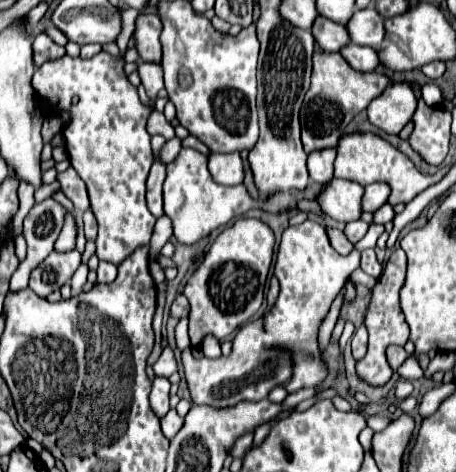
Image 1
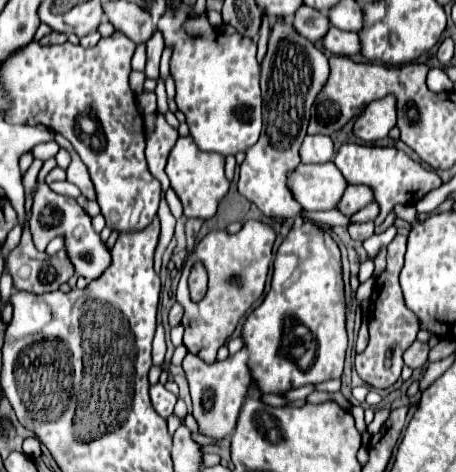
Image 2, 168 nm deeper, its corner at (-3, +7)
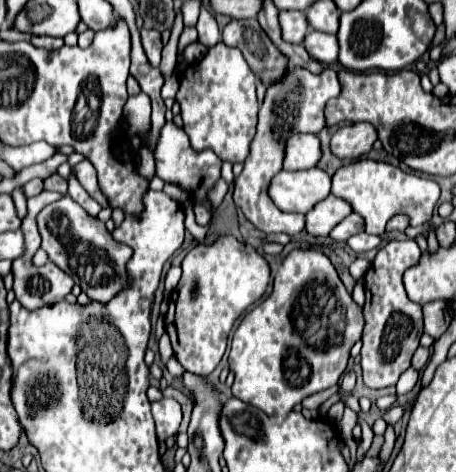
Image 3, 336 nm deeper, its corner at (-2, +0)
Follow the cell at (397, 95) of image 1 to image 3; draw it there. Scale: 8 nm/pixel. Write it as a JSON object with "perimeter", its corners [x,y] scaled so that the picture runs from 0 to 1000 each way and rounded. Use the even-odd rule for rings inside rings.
{"perimeter":[[[779,261],[735,278],[726,290],[726,324],[743,337],[787,337],[809,324],[827,299],[827,278],[809,261]]]}

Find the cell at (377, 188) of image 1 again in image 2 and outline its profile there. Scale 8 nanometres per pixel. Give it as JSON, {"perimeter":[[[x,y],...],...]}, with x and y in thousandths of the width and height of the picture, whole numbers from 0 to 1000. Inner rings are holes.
{"perimeter":[[[768,394],[763,407],[754,407],[754,424],[746,424],[741,441],[759,453],[759,458],[772,458],[776,449],[794,445],[798,432],[811,432],[820,424],[820,407],[811,394]]]}

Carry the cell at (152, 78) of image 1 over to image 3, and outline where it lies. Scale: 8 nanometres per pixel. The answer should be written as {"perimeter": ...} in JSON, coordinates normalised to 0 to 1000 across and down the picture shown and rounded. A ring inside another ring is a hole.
{"perimeter":[[[309,61],[309,91],[314,91],[314,104],[322,112],[322,125],[336,142],[349,142],[349,129],[353,129],[353,70],[340,66],[340,61]]]}

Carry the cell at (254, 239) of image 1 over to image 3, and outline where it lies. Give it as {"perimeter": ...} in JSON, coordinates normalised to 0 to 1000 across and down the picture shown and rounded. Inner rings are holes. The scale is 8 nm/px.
{"perimeter":[[[480,502],[467,519],[436,515],[428,519],[401,549],[401,587],[393,604],[379,612],[371,633],[371,659],[366,659],[366,706],[375,710],[379,731],[379,756],[423,794],[463,794],[471,778],[480,773],[493,735],[498,714],[529,663],[537,663],[555,642],[564,642],[577,621],[586,617],[590,600],[590,561],[577,540],[568,540],[559,528],[524,515],[515,502]]]}

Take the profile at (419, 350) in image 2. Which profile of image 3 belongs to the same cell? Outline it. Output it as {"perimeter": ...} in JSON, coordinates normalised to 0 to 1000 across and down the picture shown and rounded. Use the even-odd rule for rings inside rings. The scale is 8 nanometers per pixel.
{"perimeter":[[[919,735],[914,744],[910,744],[910,752],[906,752],[906,782],[914,782],[914,786],[928,786],[932,782],[932,773],[936,773],[936,765],[941,765],[941,739],[936,735]]]}

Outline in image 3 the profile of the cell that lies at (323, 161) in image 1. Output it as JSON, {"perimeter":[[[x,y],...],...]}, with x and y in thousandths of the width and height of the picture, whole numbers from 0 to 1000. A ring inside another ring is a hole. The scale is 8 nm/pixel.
{"perimeter":[[[651,282],[638,286],[625,303],[625,337],[621,358],[625,362],[651,362],[651,358],[682,358],[704,337],[704,311],[700,294],[678,282]]]}

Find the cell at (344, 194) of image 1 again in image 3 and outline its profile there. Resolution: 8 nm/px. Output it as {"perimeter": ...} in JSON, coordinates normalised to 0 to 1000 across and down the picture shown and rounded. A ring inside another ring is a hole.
{"perimeter":[[[682,354],[669,362],[612,362],[586,400],[599,430],[629,451],[673,451],[691,430],[713,422],[726,405],[726,375]]]}

